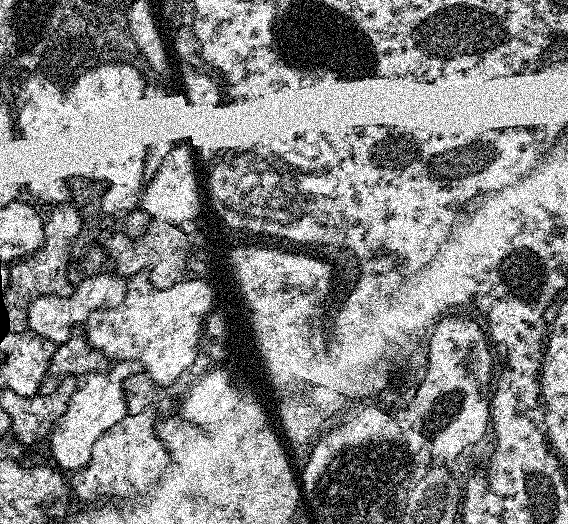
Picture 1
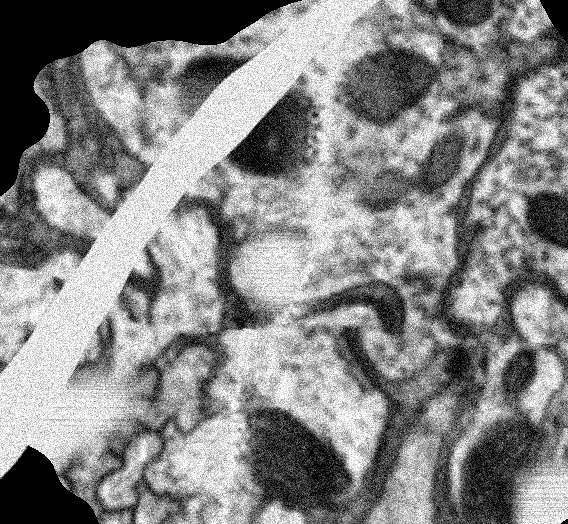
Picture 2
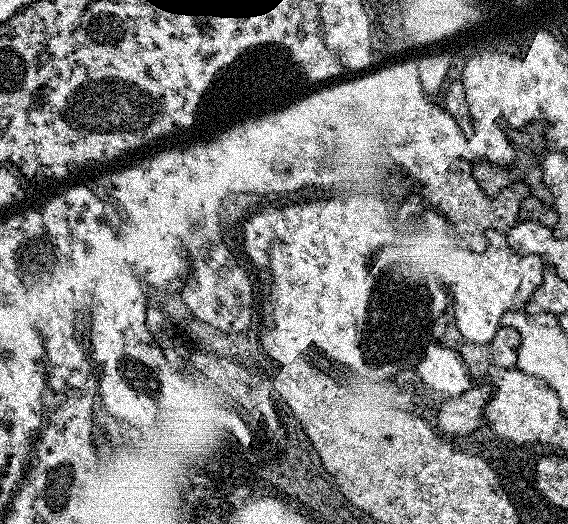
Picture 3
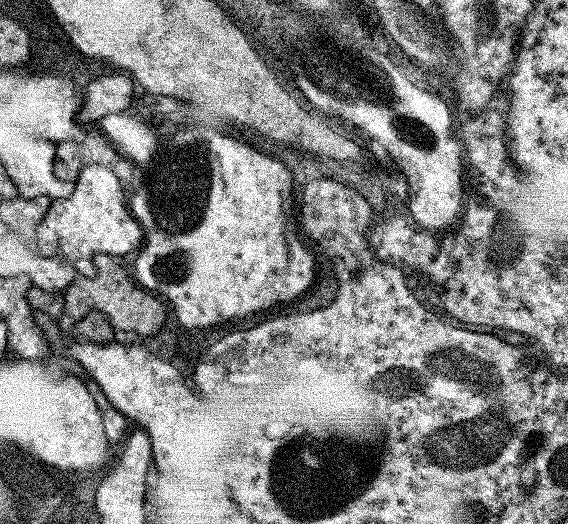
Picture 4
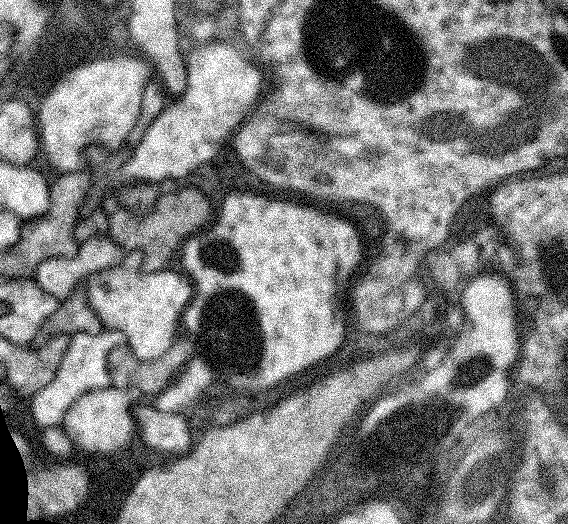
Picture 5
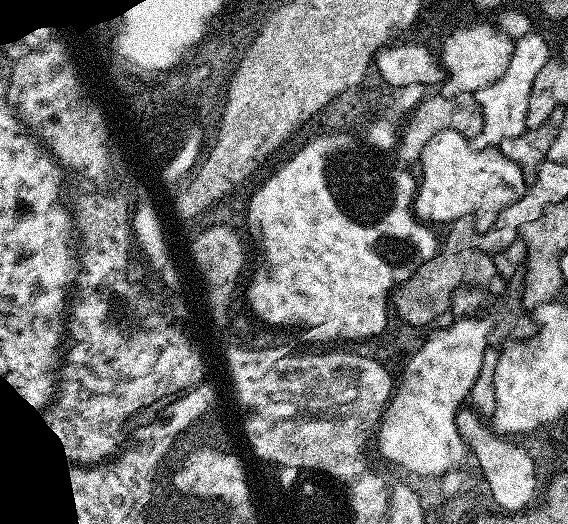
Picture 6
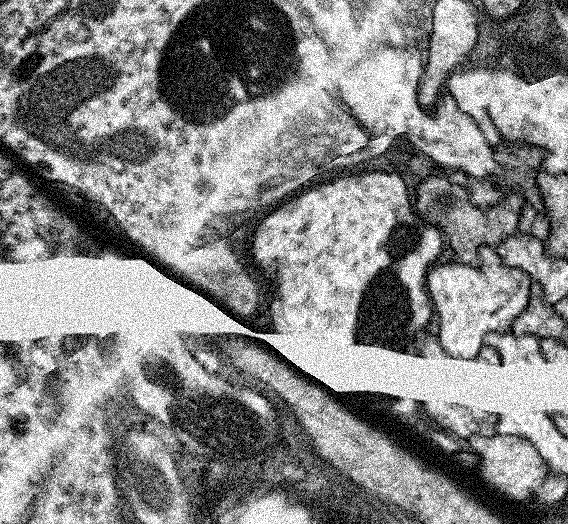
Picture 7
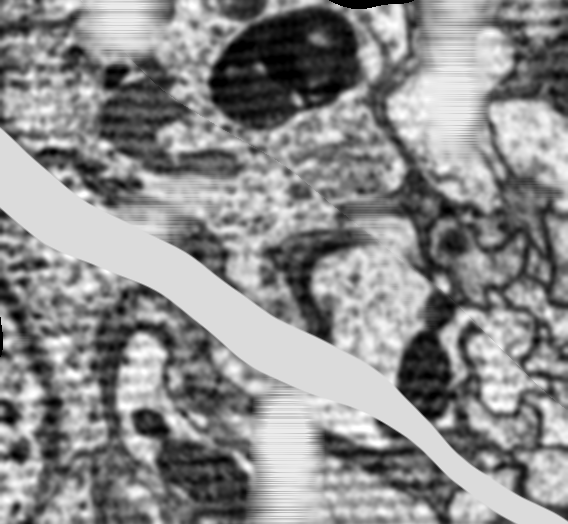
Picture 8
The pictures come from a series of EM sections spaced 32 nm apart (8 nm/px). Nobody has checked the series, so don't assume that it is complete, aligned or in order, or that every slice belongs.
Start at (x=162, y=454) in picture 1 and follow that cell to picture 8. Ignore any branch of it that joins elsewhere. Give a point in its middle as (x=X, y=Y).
(x=553, y=478)

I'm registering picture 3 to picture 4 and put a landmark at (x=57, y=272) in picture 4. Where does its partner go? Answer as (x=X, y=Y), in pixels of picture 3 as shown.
(x=524, y=237)

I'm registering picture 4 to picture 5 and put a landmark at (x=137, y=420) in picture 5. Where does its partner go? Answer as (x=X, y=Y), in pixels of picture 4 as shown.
(x=80, y=107)

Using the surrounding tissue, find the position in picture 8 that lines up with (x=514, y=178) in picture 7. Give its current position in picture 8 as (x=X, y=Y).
(x=522, y=217)

